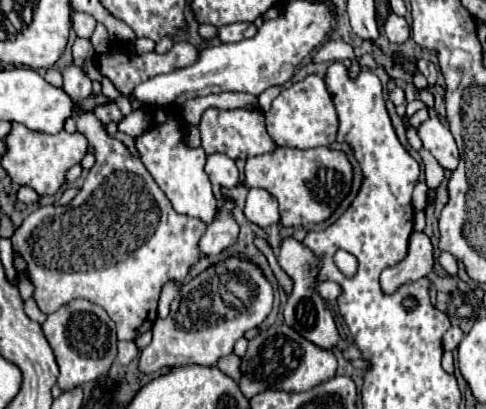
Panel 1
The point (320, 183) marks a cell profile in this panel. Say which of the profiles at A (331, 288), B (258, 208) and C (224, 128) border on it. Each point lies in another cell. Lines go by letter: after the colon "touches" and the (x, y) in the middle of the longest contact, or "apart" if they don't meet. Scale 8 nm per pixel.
A: apart
B: touches (273, 196)
C: touches (261, 154)

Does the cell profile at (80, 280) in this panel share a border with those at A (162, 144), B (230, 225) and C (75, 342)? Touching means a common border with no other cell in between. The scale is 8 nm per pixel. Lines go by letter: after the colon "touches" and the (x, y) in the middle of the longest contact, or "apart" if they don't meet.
A: touches (167, 196)
B: touches (198, 241)
C: touches (95, 304)

